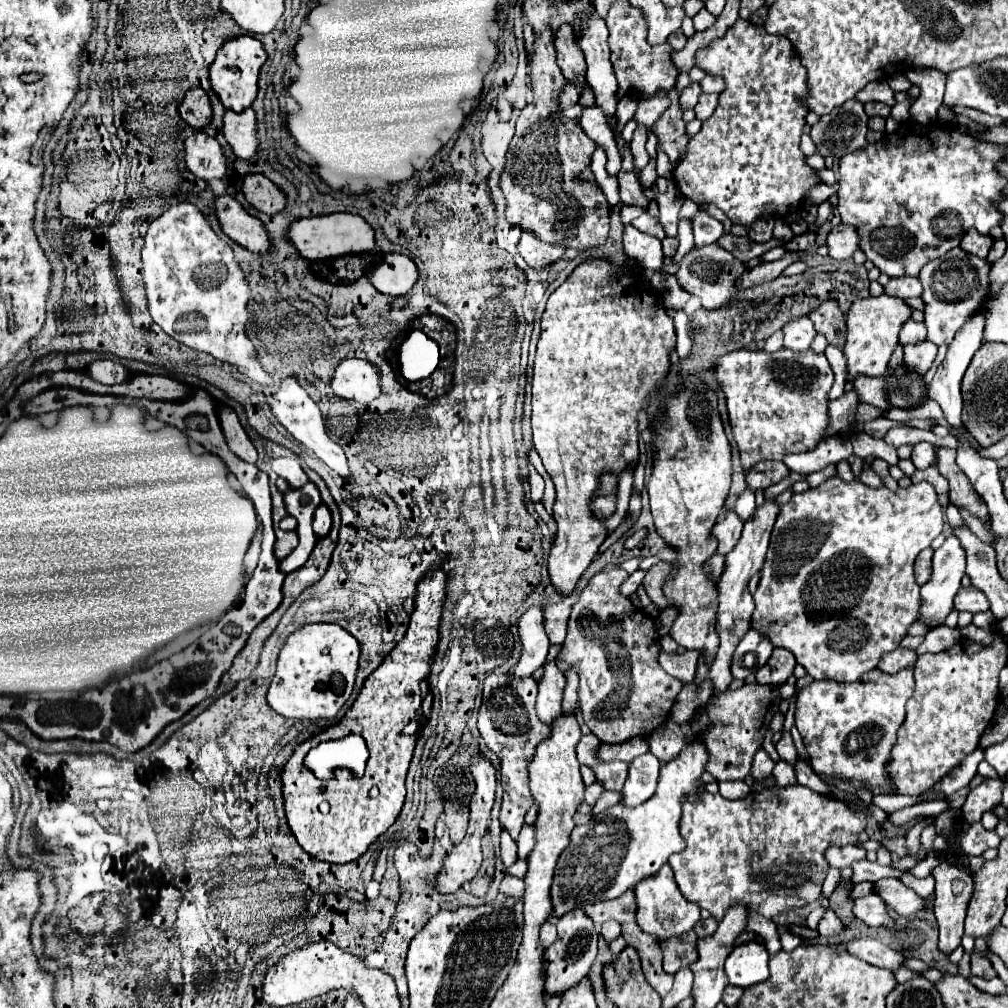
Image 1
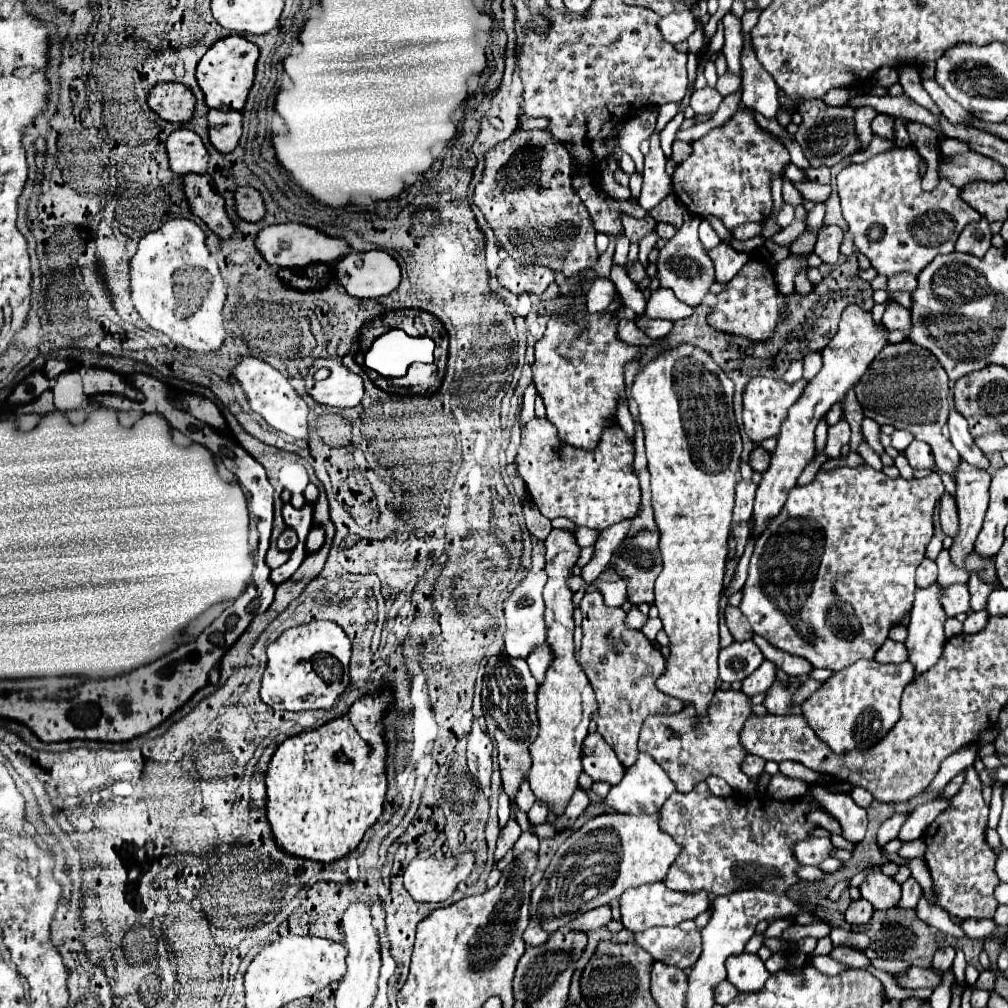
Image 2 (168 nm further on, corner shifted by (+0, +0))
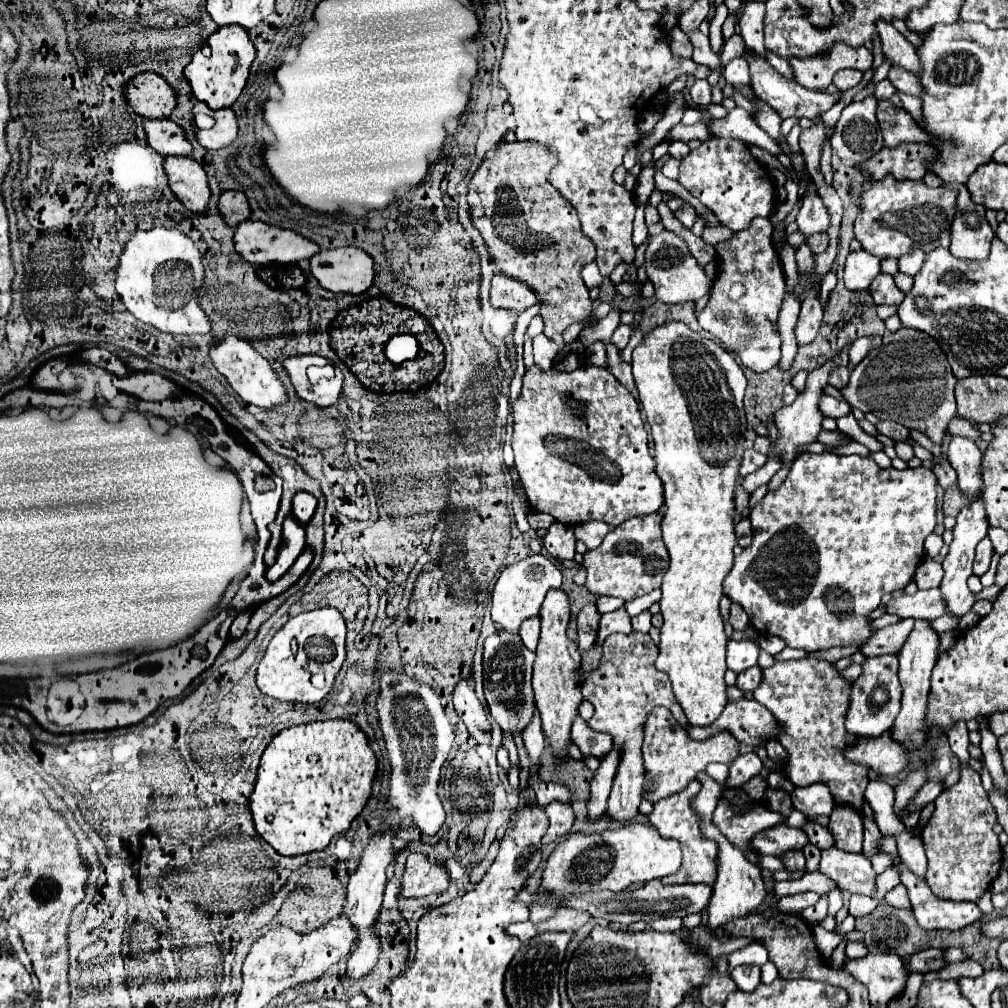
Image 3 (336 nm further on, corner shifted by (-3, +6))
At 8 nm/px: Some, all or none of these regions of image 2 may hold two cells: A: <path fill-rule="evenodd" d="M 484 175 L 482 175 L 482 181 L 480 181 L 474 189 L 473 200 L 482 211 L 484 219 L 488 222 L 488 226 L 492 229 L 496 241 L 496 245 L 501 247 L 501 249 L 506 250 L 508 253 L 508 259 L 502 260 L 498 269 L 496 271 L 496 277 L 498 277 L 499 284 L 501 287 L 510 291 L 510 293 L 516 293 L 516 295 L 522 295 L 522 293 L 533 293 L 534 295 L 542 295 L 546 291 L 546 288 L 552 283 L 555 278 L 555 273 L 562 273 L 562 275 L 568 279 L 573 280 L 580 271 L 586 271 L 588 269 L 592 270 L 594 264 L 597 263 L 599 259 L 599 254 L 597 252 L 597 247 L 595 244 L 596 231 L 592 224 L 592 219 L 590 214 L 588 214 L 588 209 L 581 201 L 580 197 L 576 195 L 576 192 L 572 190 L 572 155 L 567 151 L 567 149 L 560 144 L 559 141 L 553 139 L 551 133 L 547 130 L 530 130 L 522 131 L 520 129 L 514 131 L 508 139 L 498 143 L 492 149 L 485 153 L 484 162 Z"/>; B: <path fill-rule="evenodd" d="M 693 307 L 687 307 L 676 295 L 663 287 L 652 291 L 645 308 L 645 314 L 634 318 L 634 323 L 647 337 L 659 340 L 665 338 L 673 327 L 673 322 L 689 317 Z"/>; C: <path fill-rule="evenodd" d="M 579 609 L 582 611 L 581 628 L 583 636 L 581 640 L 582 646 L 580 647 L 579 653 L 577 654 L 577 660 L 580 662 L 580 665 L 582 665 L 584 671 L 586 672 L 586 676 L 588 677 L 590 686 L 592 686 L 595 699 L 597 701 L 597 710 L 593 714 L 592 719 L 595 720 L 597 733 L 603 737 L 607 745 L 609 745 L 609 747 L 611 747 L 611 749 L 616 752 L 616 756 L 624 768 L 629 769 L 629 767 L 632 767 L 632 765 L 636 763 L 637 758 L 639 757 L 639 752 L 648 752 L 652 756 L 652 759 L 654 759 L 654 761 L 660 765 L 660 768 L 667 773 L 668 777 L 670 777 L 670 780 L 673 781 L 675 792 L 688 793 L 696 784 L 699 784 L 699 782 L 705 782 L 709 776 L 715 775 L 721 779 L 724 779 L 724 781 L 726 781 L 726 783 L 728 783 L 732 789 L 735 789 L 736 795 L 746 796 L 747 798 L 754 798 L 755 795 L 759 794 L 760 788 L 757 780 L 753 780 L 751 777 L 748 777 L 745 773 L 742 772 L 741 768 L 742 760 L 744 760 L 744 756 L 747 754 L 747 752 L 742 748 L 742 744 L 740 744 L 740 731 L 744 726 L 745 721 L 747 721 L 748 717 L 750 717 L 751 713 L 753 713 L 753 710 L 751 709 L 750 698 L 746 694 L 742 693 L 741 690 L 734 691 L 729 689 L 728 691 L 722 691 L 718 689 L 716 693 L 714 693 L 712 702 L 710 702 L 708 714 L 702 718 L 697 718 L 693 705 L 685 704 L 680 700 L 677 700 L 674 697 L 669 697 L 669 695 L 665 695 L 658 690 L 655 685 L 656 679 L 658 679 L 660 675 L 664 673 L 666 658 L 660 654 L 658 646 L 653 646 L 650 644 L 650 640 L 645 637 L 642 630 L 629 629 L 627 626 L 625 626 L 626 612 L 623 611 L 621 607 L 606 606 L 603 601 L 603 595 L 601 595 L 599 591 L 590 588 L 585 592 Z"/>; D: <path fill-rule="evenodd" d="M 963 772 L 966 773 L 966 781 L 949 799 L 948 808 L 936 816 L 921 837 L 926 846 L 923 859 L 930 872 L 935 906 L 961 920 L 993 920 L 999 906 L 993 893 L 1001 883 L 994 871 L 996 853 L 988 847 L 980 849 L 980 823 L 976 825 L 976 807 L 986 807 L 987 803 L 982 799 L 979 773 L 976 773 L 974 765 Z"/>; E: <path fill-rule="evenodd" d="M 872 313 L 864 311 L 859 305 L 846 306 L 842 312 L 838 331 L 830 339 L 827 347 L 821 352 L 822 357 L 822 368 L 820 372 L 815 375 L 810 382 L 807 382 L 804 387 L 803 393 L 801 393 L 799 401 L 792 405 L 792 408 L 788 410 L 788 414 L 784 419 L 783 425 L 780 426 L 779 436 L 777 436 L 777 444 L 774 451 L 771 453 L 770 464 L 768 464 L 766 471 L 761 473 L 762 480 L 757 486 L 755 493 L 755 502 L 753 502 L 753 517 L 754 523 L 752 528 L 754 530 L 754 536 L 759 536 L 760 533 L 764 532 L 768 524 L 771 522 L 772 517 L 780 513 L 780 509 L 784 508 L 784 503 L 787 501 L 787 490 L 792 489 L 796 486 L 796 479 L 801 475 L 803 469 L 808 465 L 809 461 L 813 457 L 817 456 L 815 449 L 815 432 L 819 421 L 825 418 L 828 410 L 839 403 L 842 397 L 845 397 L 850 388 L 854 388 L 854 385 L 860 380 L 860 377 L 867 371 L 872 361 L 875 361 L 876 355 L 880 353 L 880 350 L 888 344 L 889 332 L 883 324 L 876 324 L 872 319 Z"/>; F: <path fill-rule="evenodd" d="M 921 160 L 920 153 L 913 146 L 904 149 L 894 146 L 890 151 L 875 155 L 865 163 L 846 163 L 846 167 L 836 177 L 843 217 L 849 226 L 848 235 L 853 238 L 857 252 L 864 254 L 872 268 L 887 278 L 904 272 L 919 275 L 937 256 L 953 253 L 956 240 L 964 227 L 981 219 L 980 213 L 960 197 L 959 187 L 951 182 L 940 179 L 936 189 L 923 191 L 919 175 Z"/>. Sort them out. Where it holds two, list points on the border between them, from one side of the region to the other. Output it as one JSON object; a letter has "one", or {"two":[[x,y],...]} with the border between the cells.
{"A":{"two":[[508,258],[512,257],[523,265],[538,264],[547,266],[555,272]]},"B":{"two":[[645,313],[647,316],[665,318],[672,322]]},"C":{"two":[[685,704],[675,713],[651,714],[643,722],[636,743],[639,751]]},"D":"one","E":"one","F":"one"}

